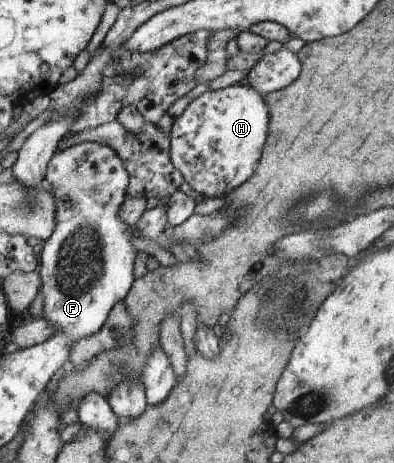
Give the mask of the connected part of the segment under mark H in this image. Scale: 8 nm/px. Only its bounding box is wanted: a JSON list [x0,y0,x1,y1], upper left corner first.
[171,81,270,198]

